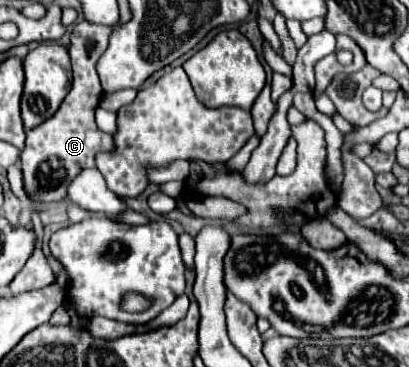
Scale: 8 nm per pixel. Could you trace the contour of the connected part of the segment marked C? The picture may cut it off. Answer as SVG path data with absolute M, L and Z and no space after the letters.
M85 20L73 28L71 48L69 48L71 68L73 68L71 90L65 96L59 110L49 120L39 124L39 128L27 130L25 150L21 152L21 170L23 170L25 192L35 202L35 206L41 206L49 200L67 198L67 186L81 170L95 168L95 156L99 152L115 152L113 138L107 136L105 132L99 132L93 116L99 98L103 96L95 64L107 48L109 34L111 28L91 24Z

